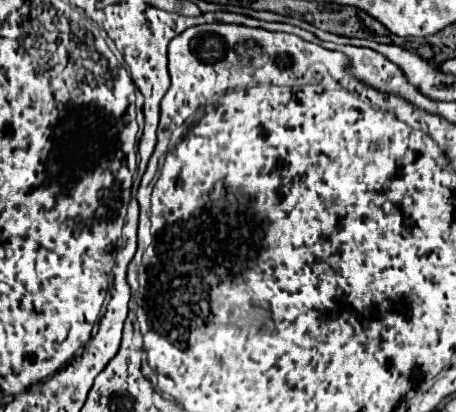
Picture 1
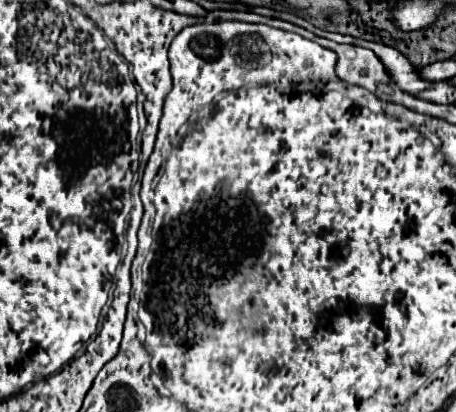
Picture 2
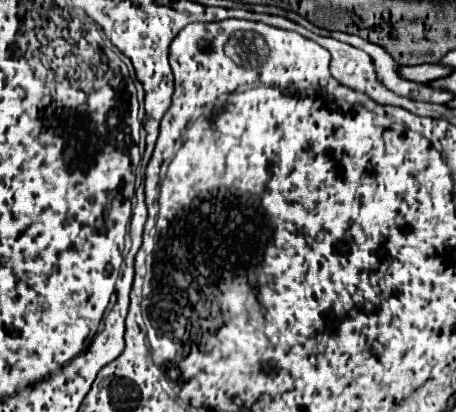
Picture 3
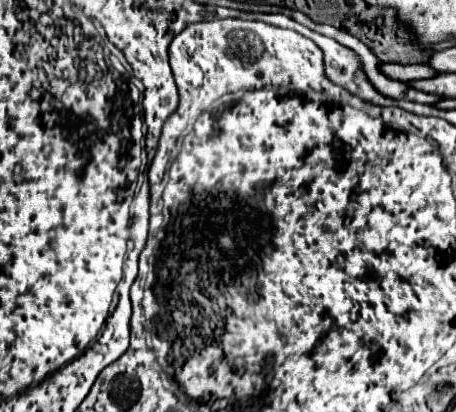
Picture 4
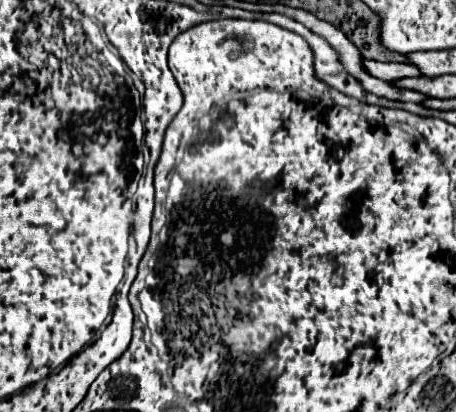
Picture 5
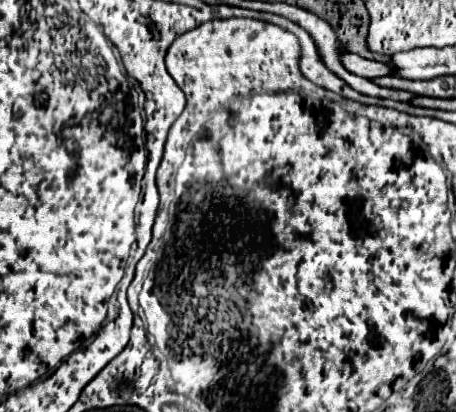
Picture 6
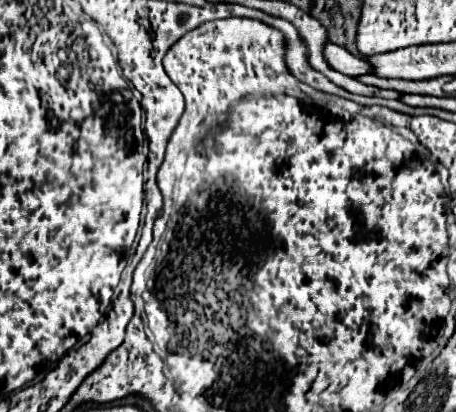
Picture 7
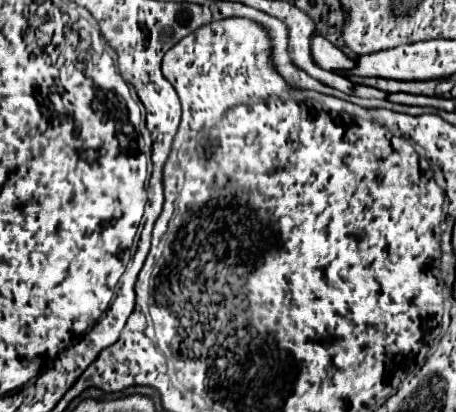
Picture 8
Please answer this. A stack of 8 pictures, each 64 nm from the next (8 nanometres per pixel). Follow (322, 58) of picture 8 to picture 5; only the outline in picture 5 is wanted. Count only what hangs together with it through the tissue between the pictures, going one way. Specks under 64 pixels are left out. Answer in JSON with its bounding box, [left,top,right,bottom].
[364,60,420,80]

